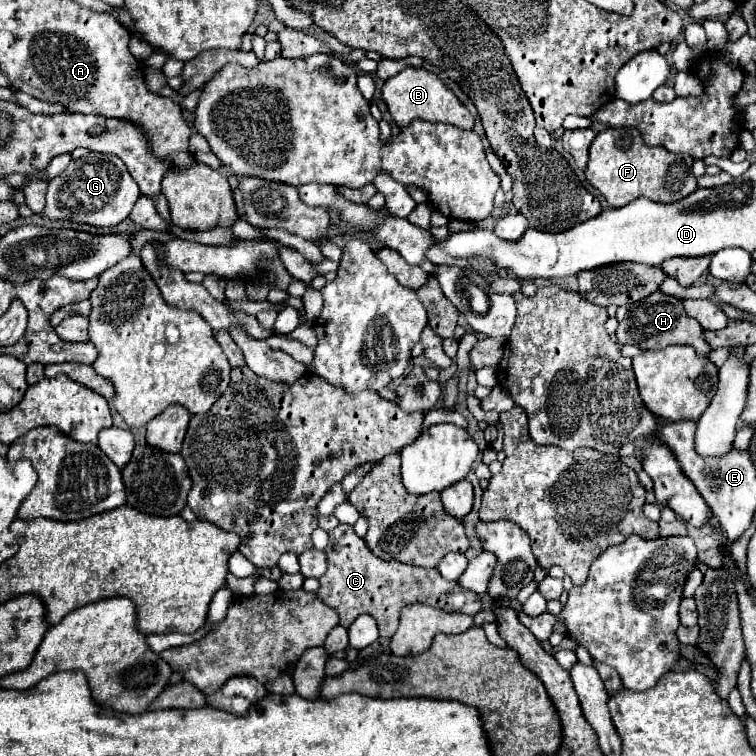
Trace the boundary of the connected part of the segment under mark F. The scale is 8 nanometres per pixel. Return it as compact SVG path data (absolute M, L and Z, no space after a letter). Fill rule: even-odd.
M607 128L595 136L589 148L585 176L611 208L621 208L639 196L671 204L697 190L691 164L693 158L689 154L673 154L661 146L647 146L635 128Z

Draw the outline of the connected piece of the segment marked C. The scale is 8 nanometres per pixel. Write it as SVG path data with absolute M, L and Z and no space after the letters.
M339 524L329 532L329 544L323 550L327 554L327 572L319 578L317 596L327 606L331 606L341 620L341 626L349 628L351 622L361 616L369 614L377 620L379 634L383 638L391 638L399 624L399 612L407 604L431 604L447 612L463 612L475 616L481 610L481 598L475 592L461 588L455 582L443 580L437 568L421 568L409 566L401 562L385 562L371 554L365 546L365 540L353 532L353 526Z

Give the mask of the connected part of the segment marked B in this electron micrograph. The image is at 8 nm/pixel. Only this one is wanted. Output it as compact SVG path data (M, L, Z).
M405 68L403 72L391 76L381 90L381 96L389 108L389 114L393 116L395 124L399 128L409 126L413 120L425 120L431 124L443 122L443 124L451 124L451 126L459 126L463 130L471 130L473 128L473 116L471 112L459 102L459 98L439 80L439 76L435 76L433 72L427 72L423 68Z

